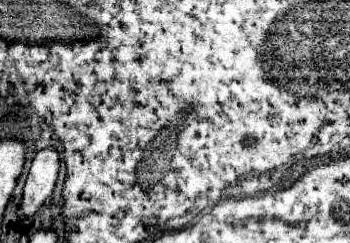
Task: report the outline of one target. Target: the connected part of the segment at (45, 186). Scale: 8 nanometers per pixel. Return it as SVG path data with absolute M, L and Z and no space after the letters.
M53 148L37 152L37 156L31 162L27 180L25 180L23 198L17 208L19 212L17 222L23 222L29 216L33 216L45 204L45 200L51 198L57 172L59 172L59 154Z

